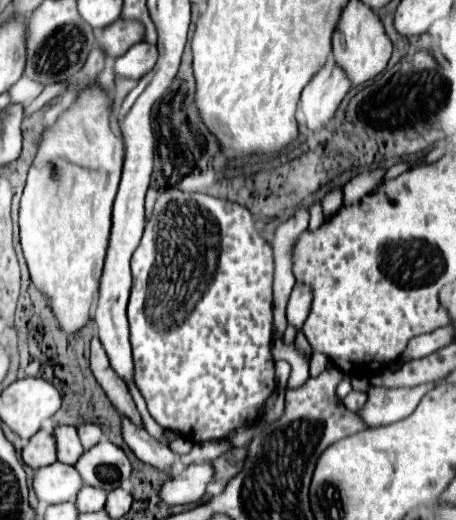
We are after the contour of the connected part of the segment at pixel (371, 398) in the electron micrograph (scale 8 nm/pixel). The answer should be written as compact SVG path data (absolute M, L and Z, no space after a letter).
M430 386L420 388L370 388L366 406L358 412L368 426L386 426L408 418Z

